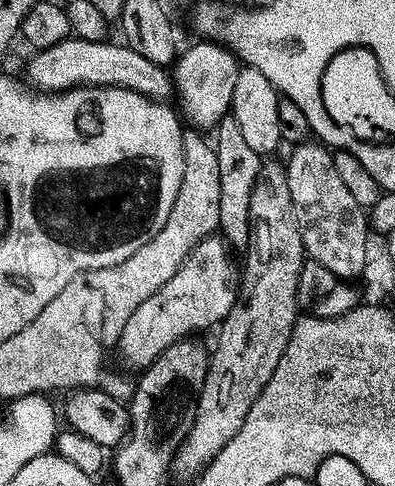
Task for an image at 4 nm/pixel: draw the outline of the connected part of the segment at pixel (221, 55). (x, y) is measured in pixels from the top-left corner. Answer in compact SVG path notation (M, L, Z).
M196 40L196 43L188 51L181 53L175 59L174 67L174 94L184 105L183 117L189 118L193 127L208 132L220 125L220 121L232 109L232 97L234 96L234 80L236 70L234 55L227 46L209 44L204 40Z

